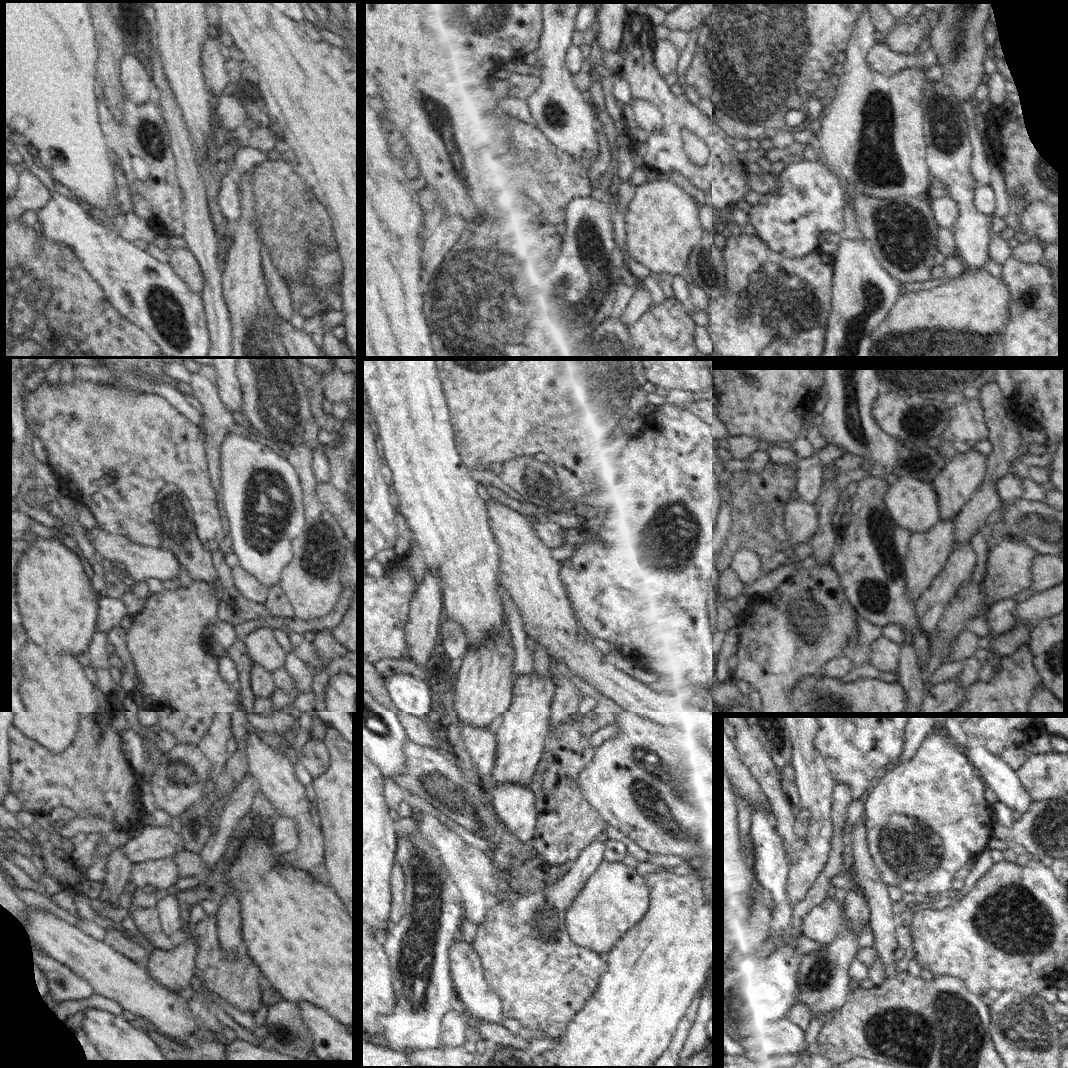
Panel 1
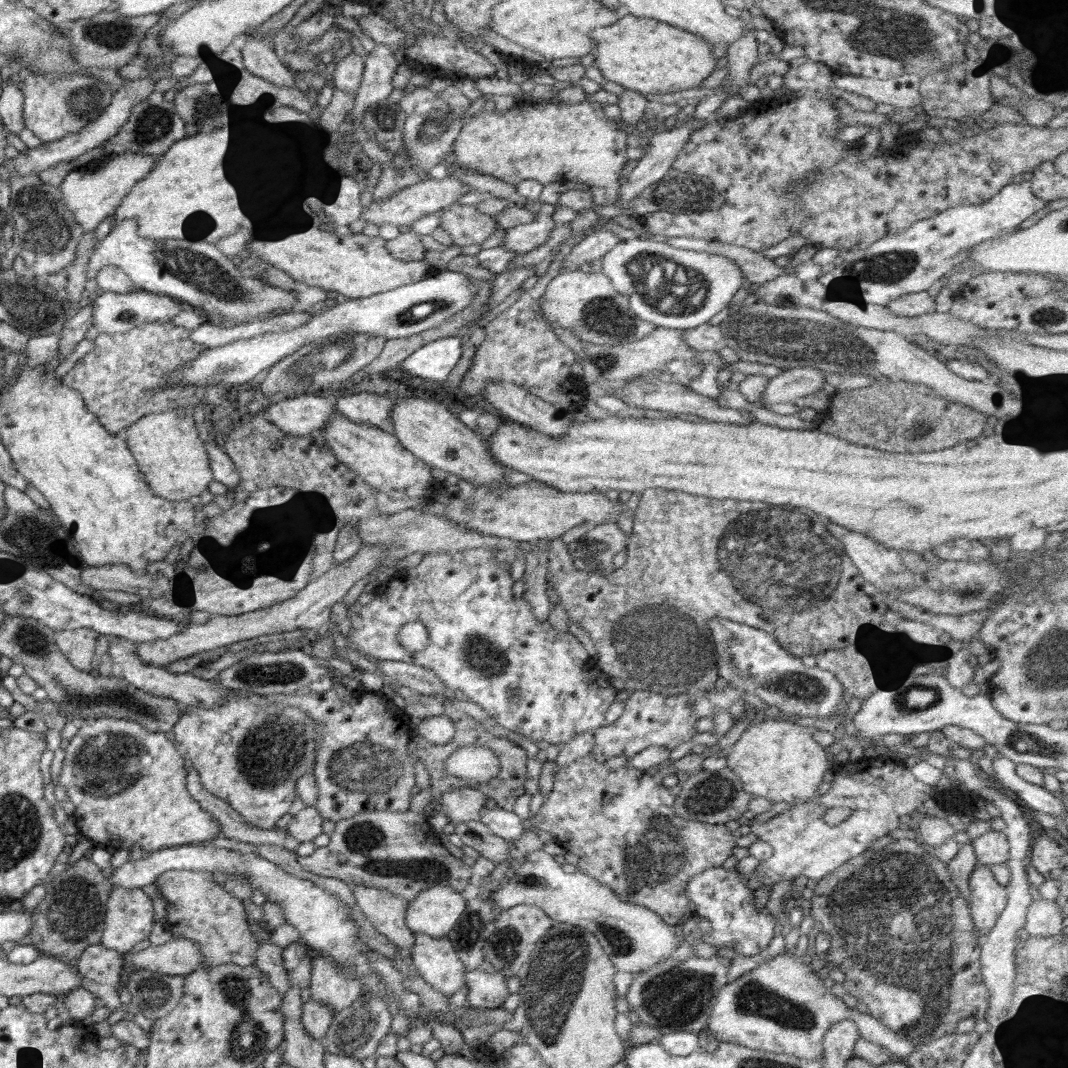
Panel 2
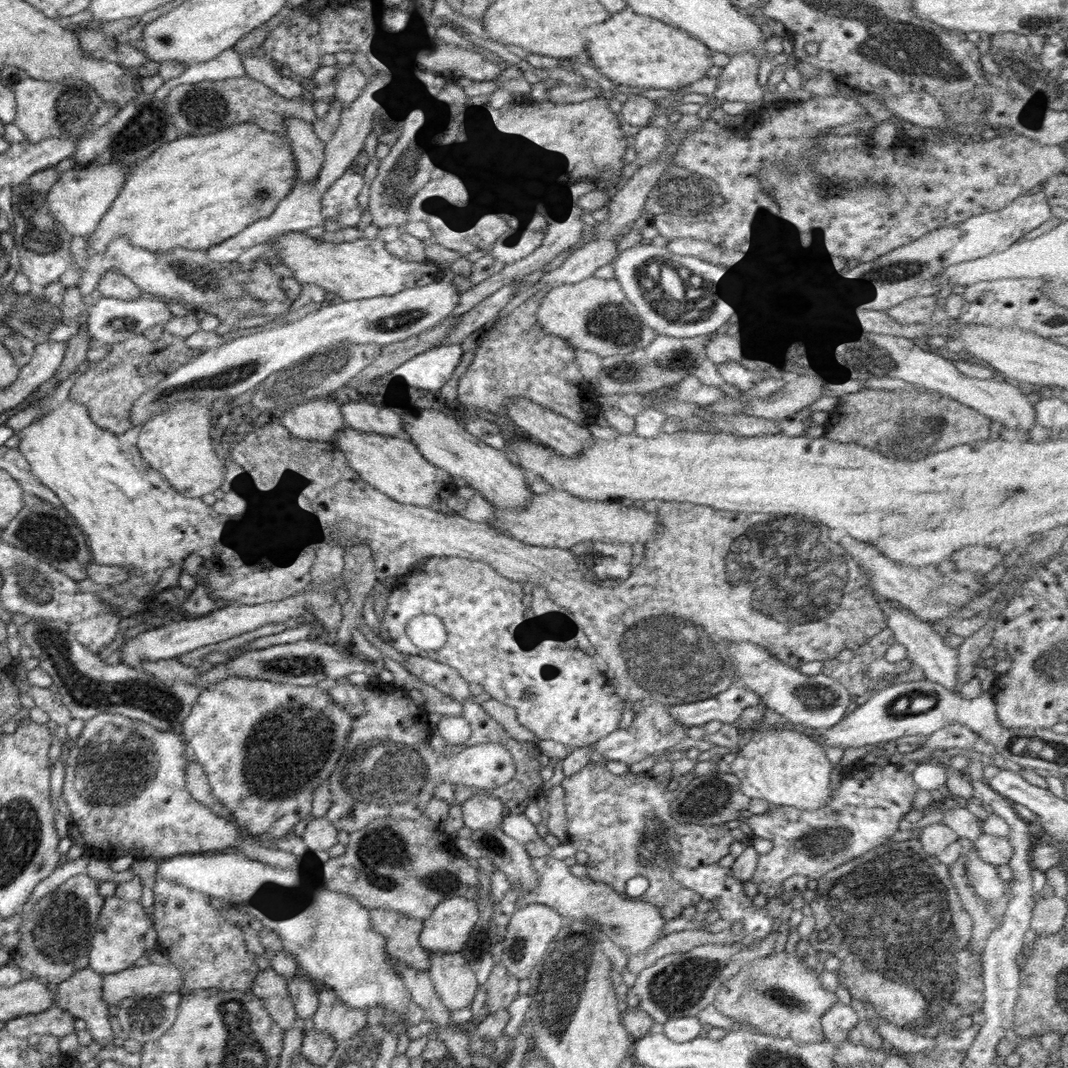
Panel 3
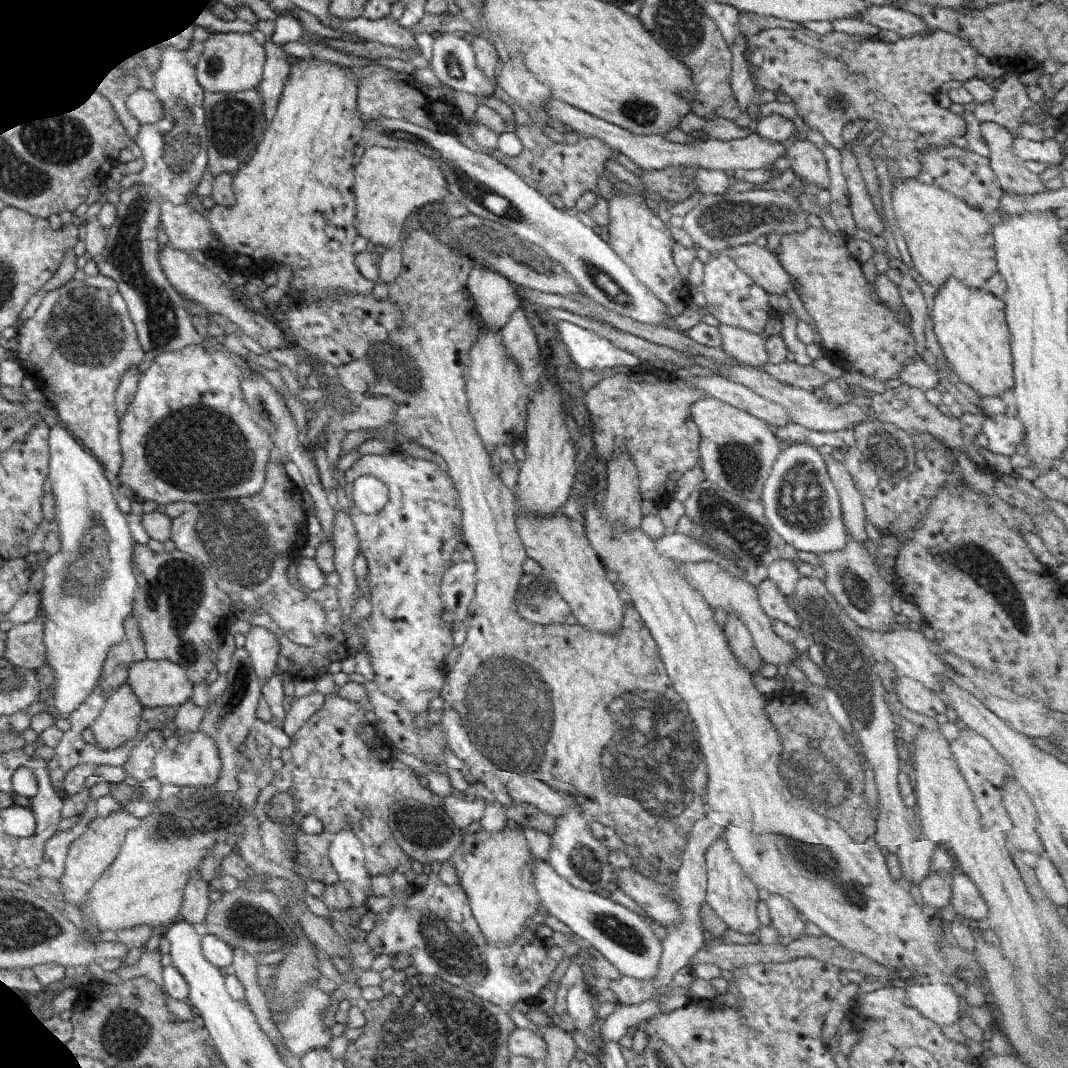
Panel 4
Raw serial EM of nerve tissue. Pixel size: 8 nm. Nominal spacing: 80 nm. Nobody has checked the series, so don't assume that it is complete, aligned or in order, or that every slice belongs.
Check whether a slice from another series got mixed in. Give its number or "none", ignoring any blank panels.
none

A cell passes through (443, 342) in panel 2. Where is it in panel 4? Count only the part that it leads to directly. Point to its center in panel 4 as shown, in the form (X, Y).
(589, 351)

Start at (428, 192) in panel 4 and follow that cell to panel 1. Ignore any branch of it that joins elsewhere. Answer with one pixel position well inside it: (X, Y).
(616, 898)

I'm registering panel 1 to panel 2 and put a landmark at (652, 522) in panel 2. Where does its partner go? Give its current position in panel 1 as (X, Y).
(490, 439)

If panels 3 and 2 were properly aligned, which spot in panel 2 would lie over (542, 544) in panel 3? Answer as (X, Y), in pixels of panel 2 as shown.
(533, 538)

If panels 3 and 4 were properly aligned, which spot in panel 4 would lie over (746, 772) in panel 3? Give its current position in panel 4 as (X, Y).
(475, 844)

